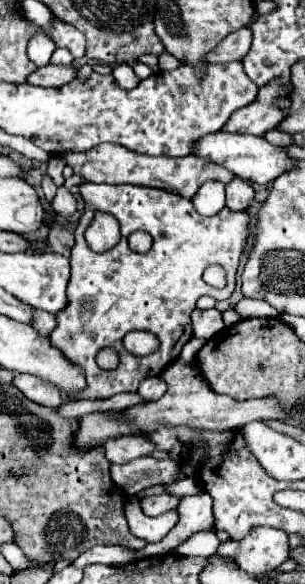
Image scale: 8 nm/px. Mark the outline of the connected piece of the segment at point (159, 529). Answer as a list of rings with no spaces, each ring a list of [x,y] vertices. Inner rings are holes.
[[[132,496],[126,502],[126,520],[134,536],[144,538],[146,542],[158,542],[176,526],[178,514],[166,512],[158,518],[150,518],[142,512],[142,508],[138,508],[138,500]]]

